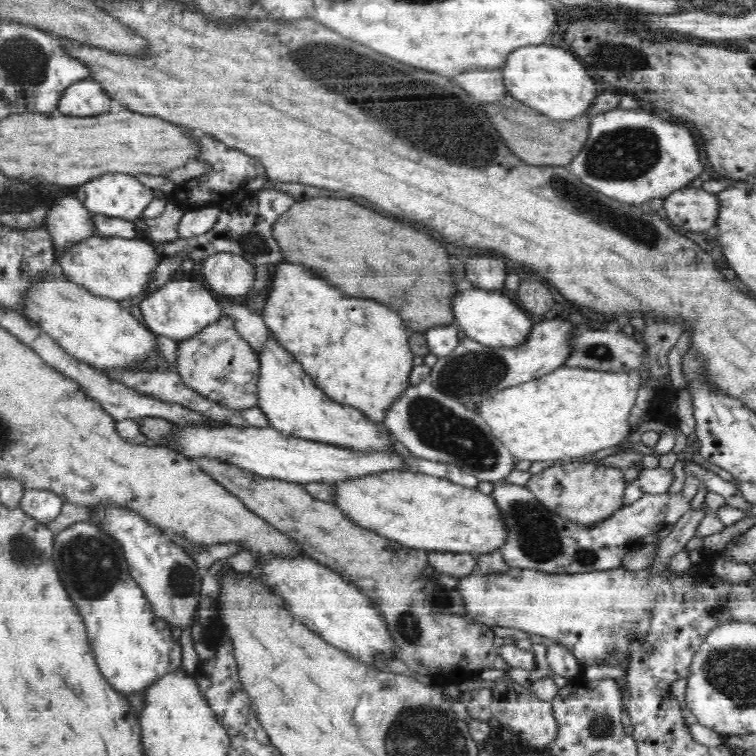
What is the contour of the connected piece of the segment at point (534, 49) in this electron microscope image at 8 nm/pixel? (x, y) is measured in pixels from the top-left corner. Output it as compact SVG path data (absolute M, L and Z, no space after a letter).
M530 45L512 52L504 68L500 69L507 94L527 104L538 113L554 120L570 120L585 114L594 102L596 80L582 66L583 61L574 58L568 50L546 46Z

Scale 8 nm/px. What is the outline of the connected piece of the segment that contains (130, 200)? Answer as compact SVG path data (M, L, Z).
M106 172L102 176L92 178L90 182L86 181L86 184L78 185L74 197L94 215L120 218L136 224L142 223L144 220L142 212L154 200L150 187L145 187L136 176L122 172Z

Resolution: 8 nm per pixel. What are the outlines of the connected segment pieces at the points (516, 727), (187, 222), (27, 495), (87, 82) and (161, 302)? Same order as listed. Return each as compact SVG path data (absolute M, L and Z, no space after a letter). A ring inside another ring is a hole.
M515 681L513 683L498 683L493 686L492 691L492 720L508 724L512 730L519 734L521 740L525 740L534 748L547 748L552 744L556 734L558 734L558 725L553 717L553 708L551 702L540 700L529 690L525 691L522 685Z
M214 206L186 209L182 220L180 220L180 224L178 224L178 236L189 239L193 236L207 233L217 224L221 208Z
M26 489L20 507L42 524L50 524L60 514L64 500L49 489Z
M88 78L68 86L62 96L58 110L66 116L96 116L110 110L110 97L106 96L98 81Z
M172 278L164 286L152 291L139 304L146 327L157 335L184 342L200 334L204 328L218 322L222 309L216 295L203 282Z

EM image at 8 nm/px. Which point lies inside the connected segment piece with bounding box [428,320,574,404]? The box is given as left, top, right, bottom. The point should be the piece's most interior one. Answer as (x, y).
(472, 372)

